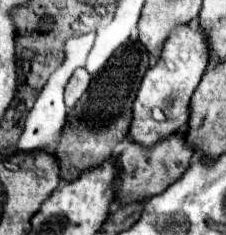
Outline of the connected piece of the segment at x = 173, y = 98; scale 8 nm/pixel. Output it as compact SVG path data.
M197 20L187 26L179 26L179 30L173 30L171 38L165 42L161 58L155 62L151 70L145 72L141 80L137 98L133 102L133 120L129 126L129 138L141 144L143 148L153 148L163 138L183 132L189 118L187 114L189 100L205 72L205 66L207 66L207 46Z

